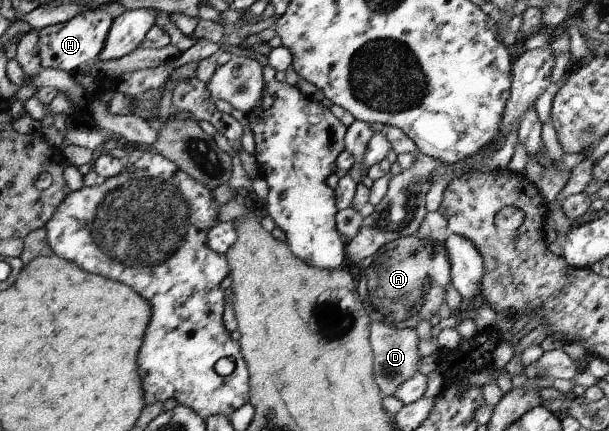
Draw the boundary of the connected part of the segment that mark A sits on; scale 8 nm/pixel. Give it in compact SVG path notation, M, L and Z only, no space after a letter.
M417 235L399 237L388 242L373 256L363 259L359 271L358 295L363 300L371 322L382 322L395 328L416 328L418 321L430 319L445 303L445 292L449 281L449 264L446 248L443 243L431 239L420 239Z

